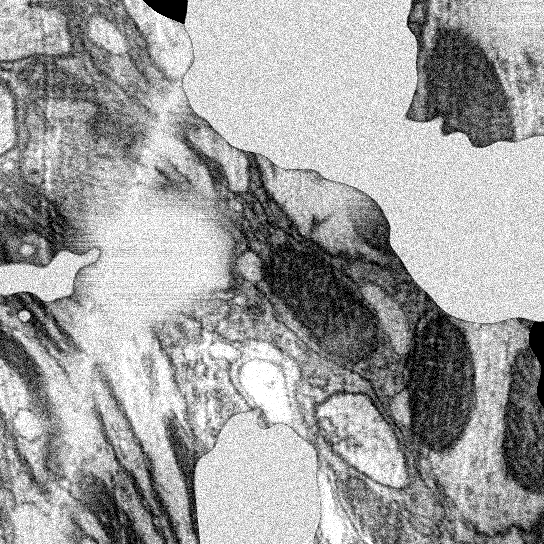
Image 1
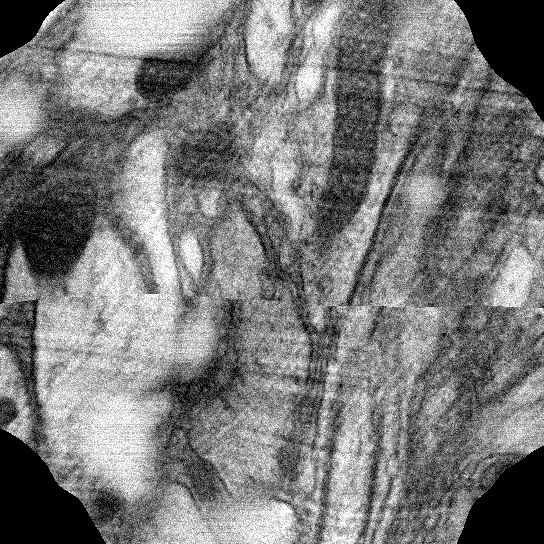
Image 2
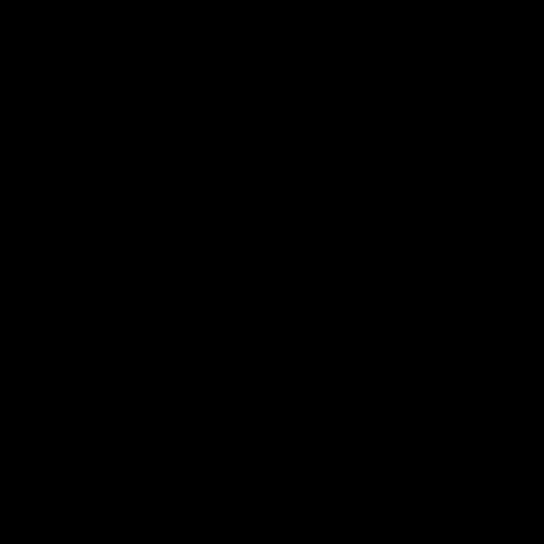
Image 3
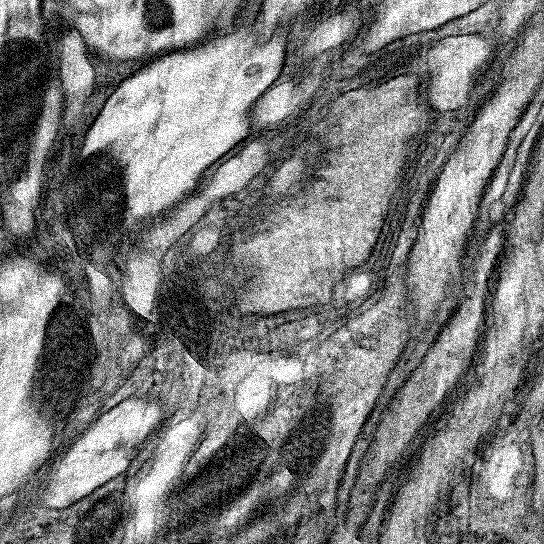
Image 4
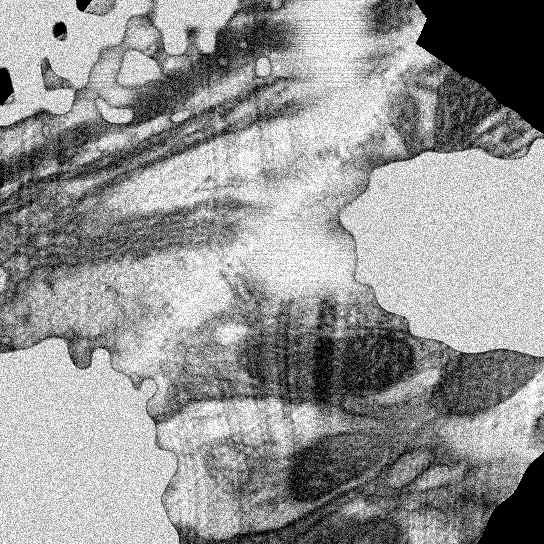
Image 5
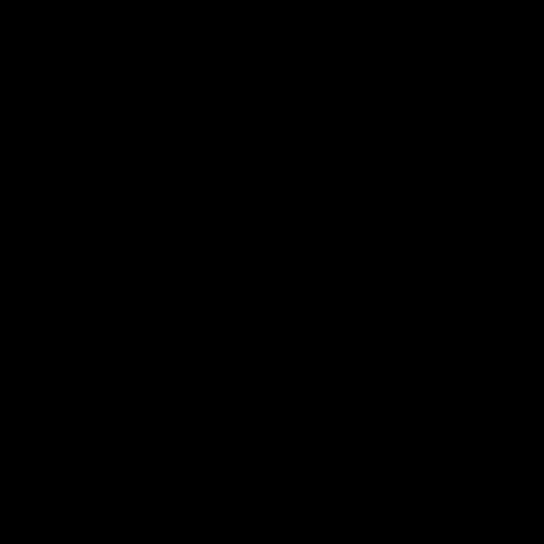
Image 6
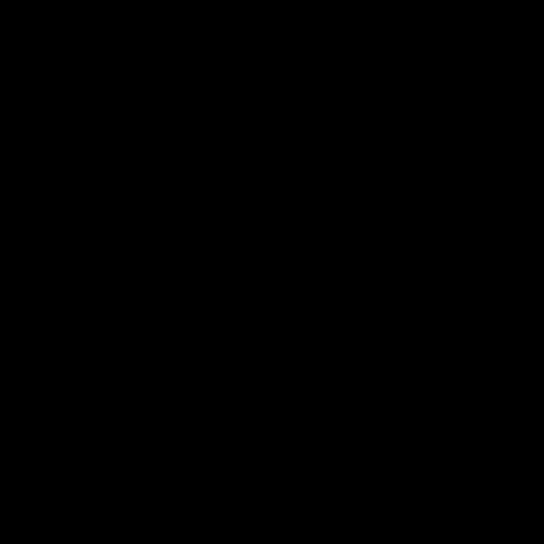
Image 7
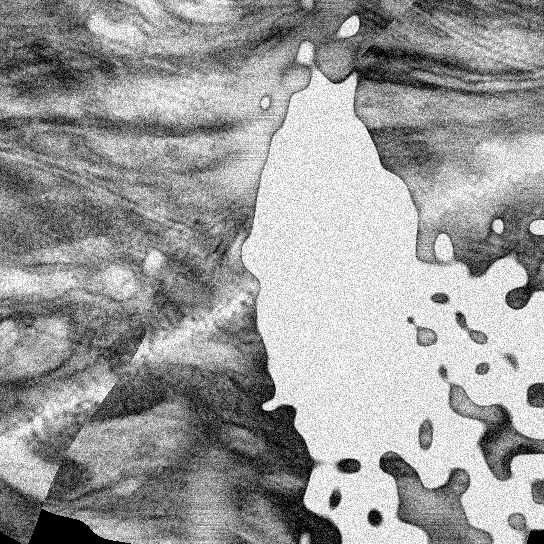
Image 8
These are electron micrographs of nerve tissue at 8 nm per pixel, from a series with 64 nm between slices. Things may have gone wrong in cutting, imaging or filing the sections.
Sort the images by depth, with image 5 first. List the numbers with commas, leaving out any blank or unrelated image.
5, 1, 8, 4, 2

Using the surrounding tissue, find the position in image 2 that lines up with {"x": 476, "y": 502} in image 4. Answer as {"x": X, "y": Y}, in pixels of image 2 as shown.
{"x": 521, "y": 236}

